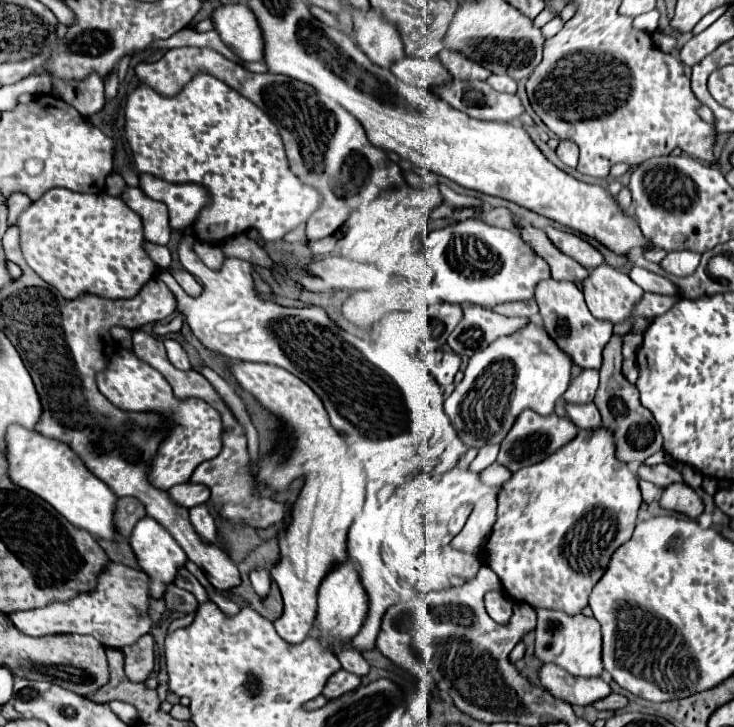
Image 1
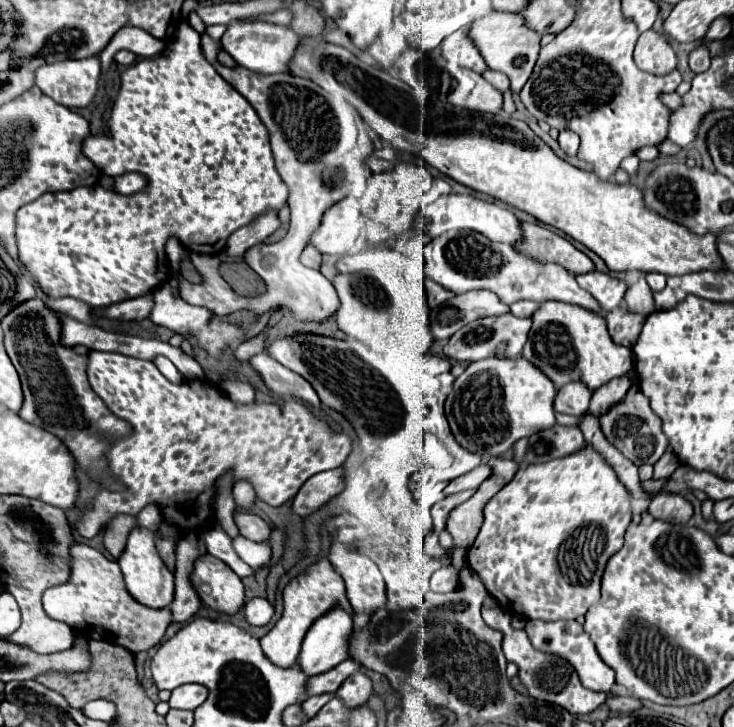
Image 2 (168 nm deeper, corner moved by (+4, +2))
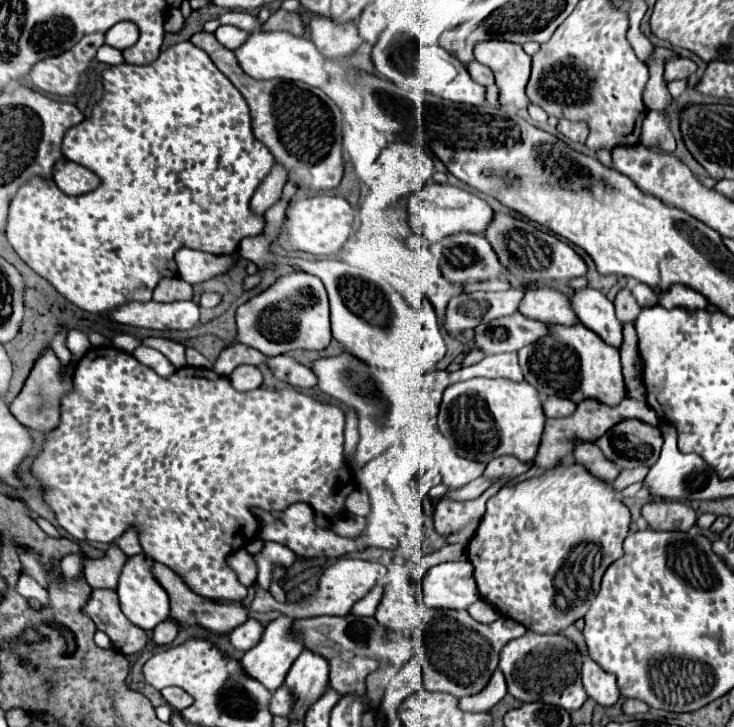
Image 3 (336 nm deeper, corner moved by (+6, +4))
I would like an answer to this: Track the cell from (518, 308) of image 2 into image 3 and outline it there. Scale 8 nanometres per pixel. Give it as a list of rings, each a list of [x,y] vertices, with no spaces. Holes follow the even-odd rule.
[[[536,289],[524,295],[520,313],[550,325],[576,325],[580,319],[572,309],[570,297],[558,289]]]

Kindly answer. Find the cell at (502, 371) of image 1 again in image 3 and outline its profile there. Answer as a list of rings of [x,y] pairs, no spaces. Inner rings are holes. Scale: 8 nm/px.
[[[470,379],[470,381],[454,383],[444,391],[444,399],[438,413],[438,429],[450,441],[452,449],[460,457],[480,461],[480,463],[488,463],[490,459],[500,455],[512,455],[524,463],[532,461],[540,445],[544,423],[546,417],[542,411],[542,403],[538,399],[538,391],[526,381],[514,383],[508,379]]]

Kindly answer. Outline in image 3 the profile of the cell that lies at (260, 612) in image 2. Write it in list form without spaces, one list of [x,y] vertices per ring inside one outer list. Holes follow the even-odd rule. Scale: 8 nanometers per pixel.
[[[248,619],[244,625],[236,627],[232,633],[230,633],[230,643],[236,651],[248,651],[252,649],[258,641],[260,641],[260,635],[262,635],[264,627],[256,621],[256,619]]]

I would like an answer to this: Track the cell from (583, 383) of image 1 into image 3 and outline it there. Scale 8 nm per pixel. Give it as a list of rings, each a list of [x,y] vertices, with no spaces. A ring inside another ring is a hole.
[[[548,397],[544,403],[542,403],[542,409],[544,409],[544,415],[546,417],[568,417],[572,415],[572,411],[576,409],[576,403],[572,403],[570,399],[560,399],[560,397]]]

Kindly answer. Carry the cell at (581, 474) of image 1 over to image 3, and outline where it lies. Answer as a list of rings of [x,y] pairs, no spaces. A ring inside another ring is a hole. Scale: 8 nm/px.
[[[572,463],[572,465],[558,465],[554,469],[548,469],[544,471],[542,475],[538,477],[532,477],[532,479],[526,479],[522,483],[516,483],[516,485],[510,485],[510,487],[502,487],[486,505],[486,515],[474,535],[474,539],[470,541],[468,545],[468,559],[472,561],[474,569],[476,569],[476,583],[478,583],[478,589],[480,589],[480,595],[482,599],[486,599],[488,603],[496,605],[498,611],[508,617],[508,619],[514,619],[516,623],[524,625],[528,631],[534,631],[534,633],[560,633],[564,631],[566,627],[574,625],[580,617],[586,615],[586,611],[590,609],[590,603],[592,599],[598,595],[600,591],[600,581],[602,581],[602,575],[604,571],[622,557],[622,543],[628,535],[628,529],[630,529],[630,511],[626,509],[626,505],[622,501],[616,499],[616,493],[614,493],[614,487],[608,485],[608,483],[602,483],[600,479],[594,479],[594,475],[590,475],[584,467],[580,467],[578,463]]]

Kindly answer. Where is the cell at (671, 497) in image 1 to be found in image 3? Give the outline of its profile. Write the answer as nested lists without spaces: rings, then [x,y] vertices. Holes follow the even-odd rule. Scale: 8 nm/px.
[[[656,501],[642,507],[642,517],[654,531],[688,531],[696,523],[696,513],[684,503]]]

